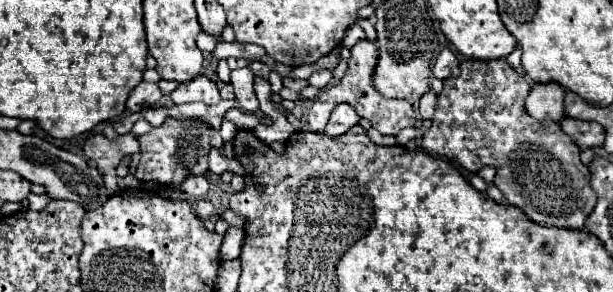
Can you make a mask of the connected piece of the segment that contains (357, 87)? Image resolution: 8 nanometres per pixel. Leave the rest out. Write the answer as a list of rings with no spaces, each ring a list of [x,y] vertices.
[[[361,40],[351,48],[351,58],[347,62],[345,76],[333,88],[321,90],[321,94],[315,98],[315,102],[311,106],[311,112],[309,112],[309,118],[307,118],[307,122],[311,126],[311,132],[323,132],[323,128],[327,124],[325,118],[329,118],[333,108],[337,104],[343,104],[343,102],[353,106],[353,110],[361,118],[367,118],[375,130],[379,130],[381,134],[387,134],[387,136],[397,136],[399,130],[417,124],[419,116],[417,116],[417,112],[413,110],[413,106],[409,102],[405,102],[405,100],[387,100],[377,92],[377,88],[373,84],[373,72],[375,72],[377,56],[379,56],[379,48],[369,40]]]

